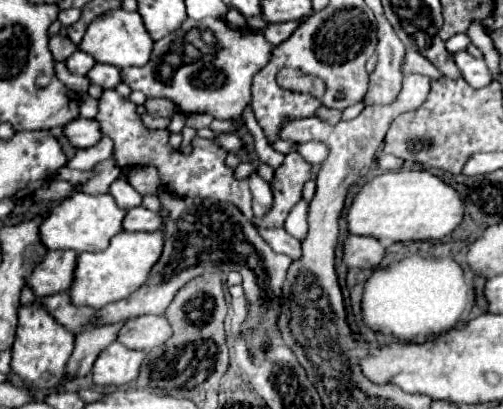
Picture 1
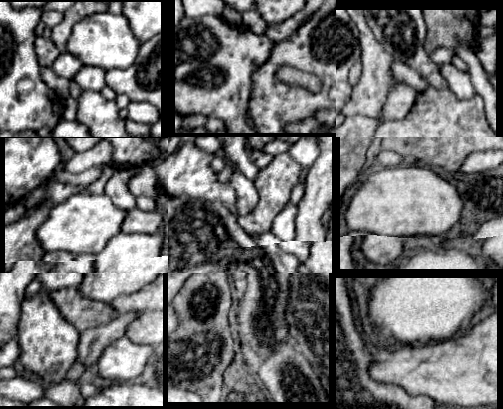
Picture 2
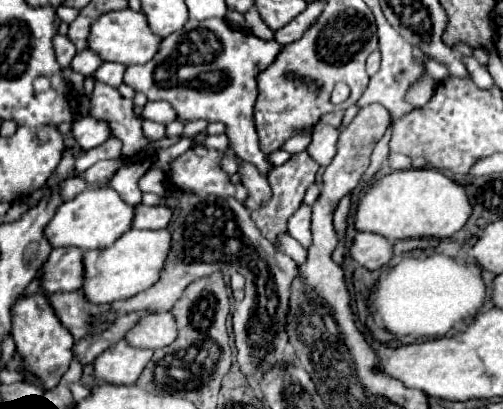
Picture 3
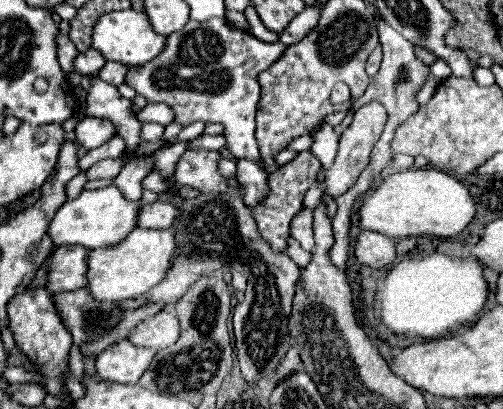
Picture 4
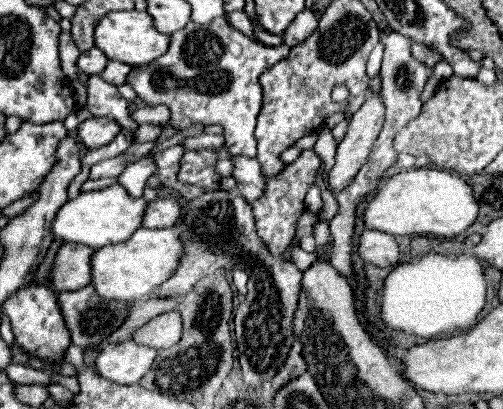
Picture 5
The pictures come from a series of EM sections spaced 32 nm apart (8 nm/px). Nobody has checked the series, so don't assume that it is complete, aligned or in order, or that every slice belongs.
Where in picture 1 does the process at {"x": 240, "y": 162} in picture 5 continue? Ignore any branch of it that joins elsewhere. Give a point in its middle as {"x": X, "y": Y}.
{"x": 262, "y": 193}

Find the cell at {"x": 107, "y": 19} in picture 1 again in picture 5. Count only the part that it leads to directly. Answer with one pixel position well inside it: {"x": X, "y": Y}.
{"x": 131, "y": 37}

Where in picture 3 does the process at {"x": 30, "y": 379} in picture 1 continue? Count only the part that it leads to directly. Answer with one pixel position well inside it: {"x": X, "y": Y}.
{"x": 47, "y": 347}

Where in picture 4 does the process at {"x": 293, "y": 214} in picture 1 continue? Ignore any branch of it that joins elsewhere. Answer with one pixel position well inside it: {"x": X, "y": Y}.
{"x": 301, "y": 226}

